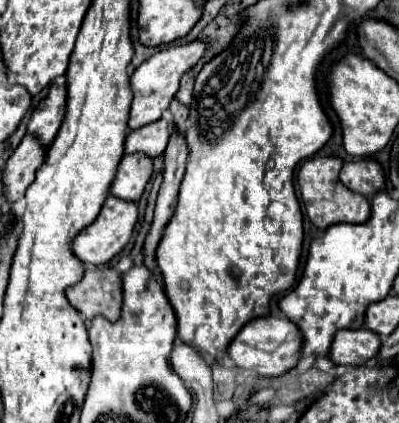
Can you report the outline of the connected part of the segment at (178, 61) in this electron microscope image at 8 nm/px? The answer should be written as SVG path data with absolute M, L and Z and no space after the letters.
M194 40L190 44L170 46L170 48L164 48L164 50L156 52L154 56L150 56L146 62L142 62L136 68L136 72L130 78L130 88L134 92L130 120L128 120L128 128L130 130L136 130L140 126L146 126L146 124L156 122L156 120L162 118L164 110L168 110L172 98L178 92L180 78L198 64L198 60L204 56L206 48L208 48L208 42L206 40Z

